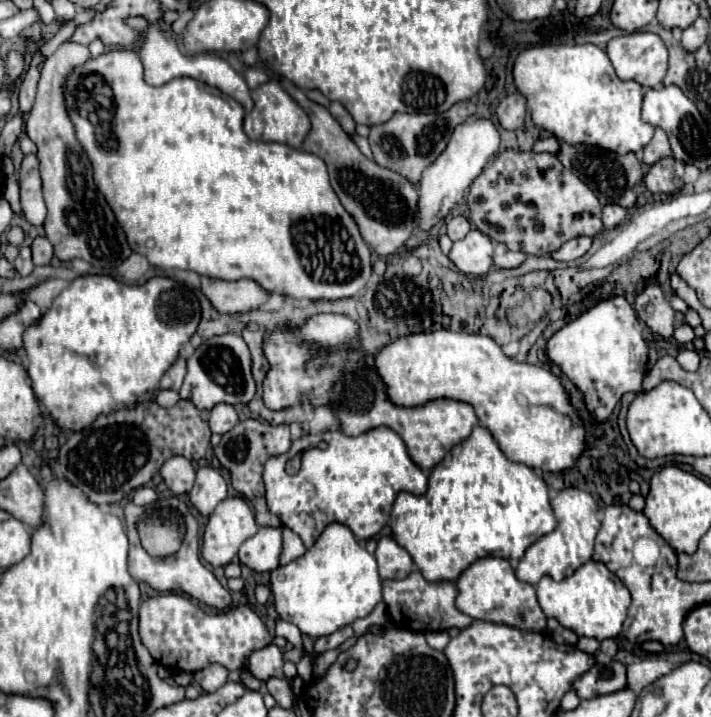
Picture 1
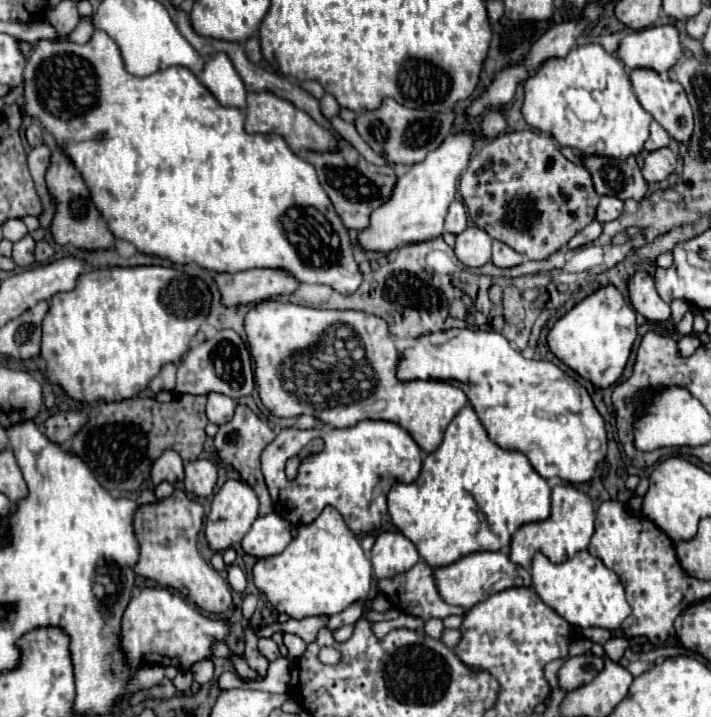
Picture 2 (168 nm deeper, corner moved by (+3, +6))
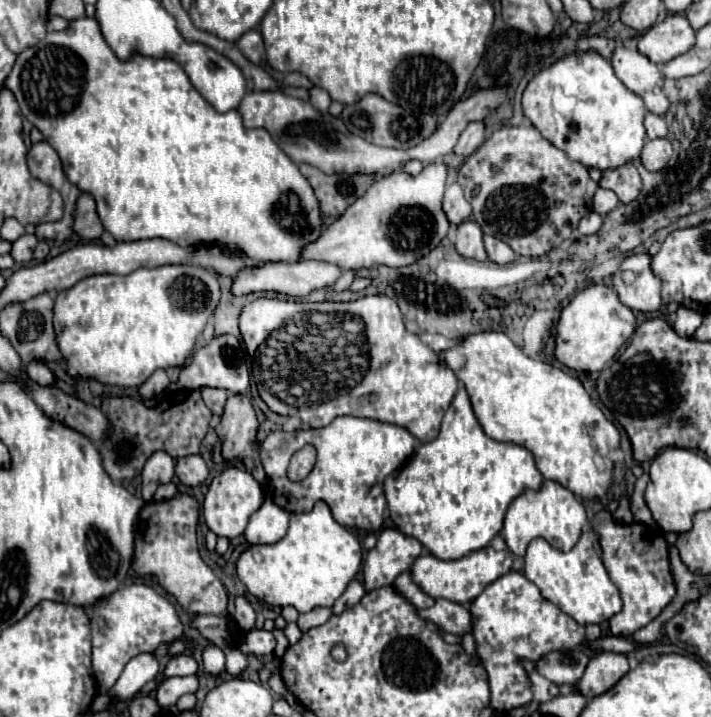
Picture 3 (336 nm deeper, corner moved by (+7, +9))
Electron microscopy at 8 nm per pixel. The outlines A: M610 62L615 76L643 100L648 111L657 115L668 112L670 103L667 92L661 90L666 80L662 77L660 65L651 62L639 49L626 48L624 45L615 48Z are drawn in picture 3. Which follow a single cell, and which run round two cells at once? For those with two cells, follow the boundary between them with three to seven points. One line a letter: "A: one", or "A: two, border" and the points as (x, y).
A: one

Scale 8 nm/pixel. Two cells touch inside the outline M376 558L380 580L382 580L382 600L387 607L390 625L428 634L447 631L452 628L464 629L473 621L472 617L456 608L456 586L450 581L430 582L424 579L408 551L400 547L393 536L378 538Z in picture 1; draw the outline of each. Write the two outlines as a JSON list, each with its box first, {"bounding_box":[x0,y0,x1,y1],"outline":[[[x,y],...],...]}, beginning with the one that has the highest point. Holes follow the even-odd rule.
[{"bounding_box":[376,536,415,580],"outline":[[[393,536],[378,538],[376,558],[380,580],[400,580],[415,570],[415,563],[408,551],[400,547]]]},{"bounding_box":[382,569,472,634],"outline":[[[417,569],[412,570],[404,579],[382,580],[382,600],[387,607],[390,625],[422,634],[447,631],[452,628],[461,630],[472,623],[472,617],[456,608],[456,594],[455,583],[427,581]]]}]

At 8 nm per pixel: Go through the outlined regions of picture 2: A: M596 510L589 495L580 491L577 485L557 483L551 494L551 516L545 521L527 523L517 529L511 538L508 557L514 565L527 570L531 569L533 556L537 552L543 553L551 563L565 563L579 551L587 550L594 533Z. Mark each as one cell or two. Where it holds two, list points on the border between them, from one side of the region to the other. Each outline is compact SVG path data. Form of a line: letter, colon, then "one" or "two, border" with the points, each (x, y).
A: one

